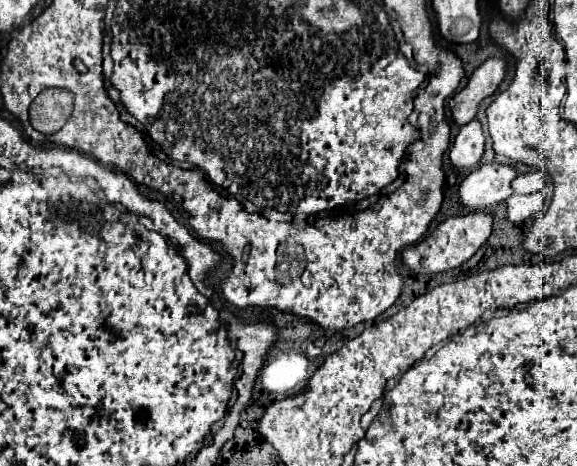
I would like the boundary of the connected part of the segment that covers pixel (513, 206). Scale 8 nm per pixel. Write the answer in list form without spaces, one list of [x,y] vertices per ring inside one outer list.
[[[530,193],[530,195],[512,195],[508,199],[508,219],[512,223],[522,223],[534,217],[544,207],[544,193]]]

